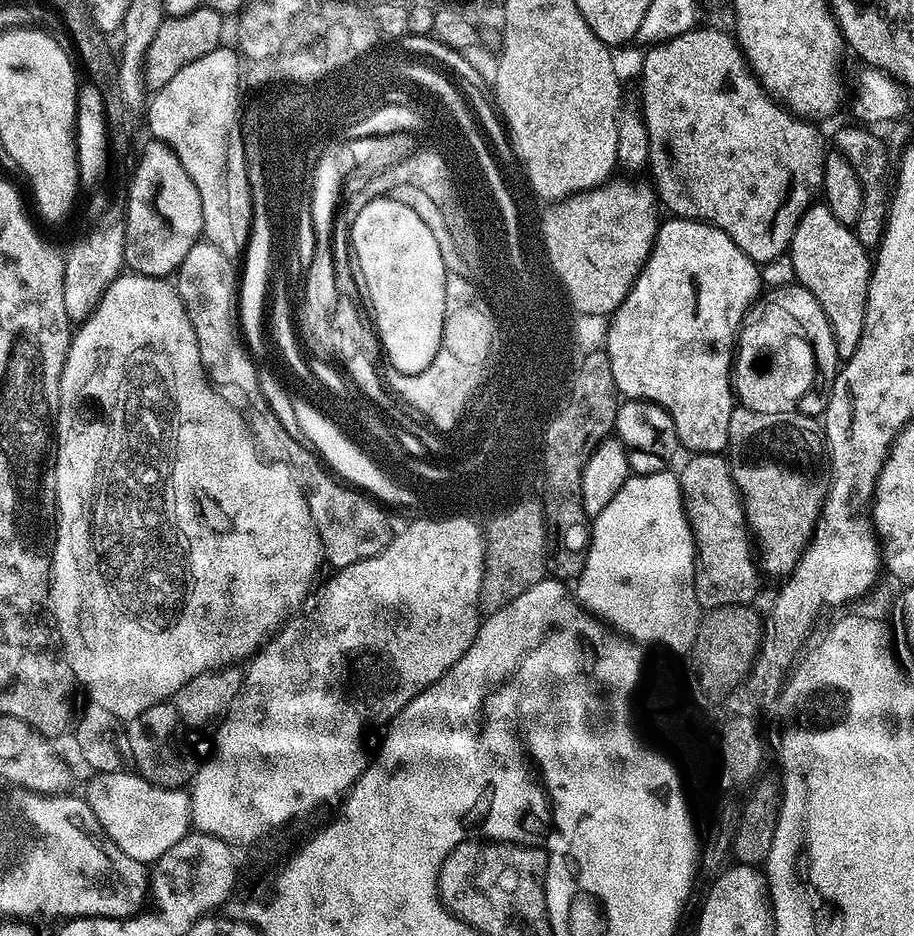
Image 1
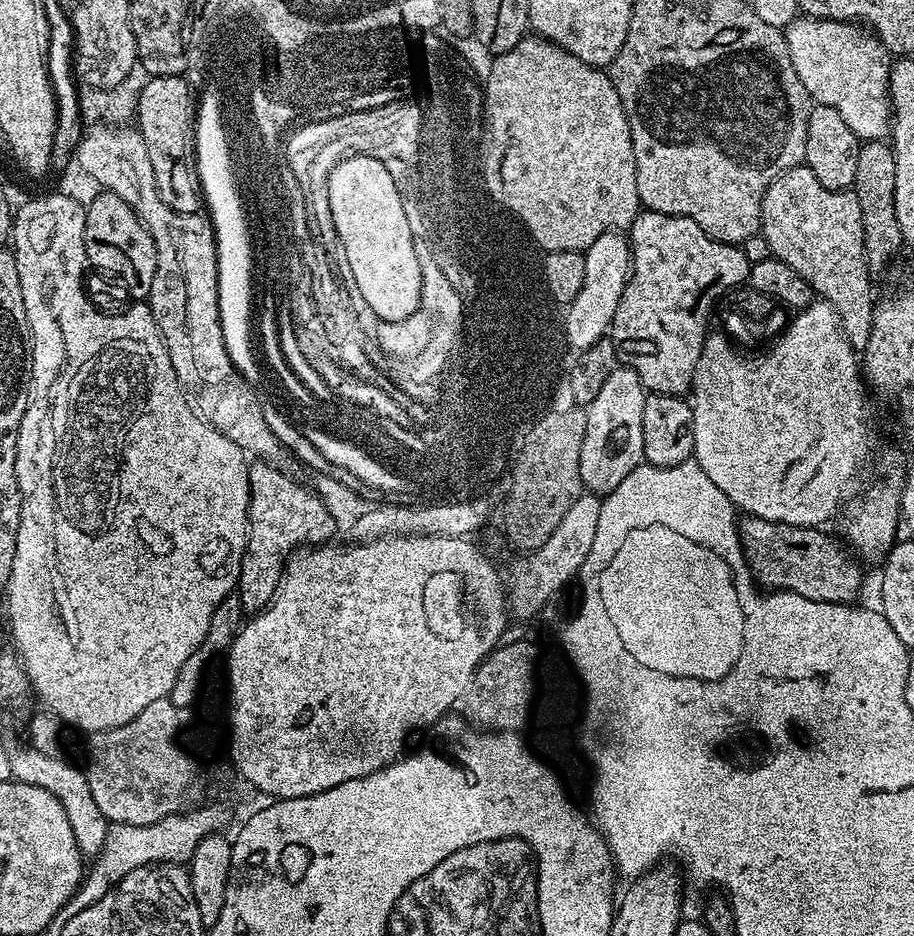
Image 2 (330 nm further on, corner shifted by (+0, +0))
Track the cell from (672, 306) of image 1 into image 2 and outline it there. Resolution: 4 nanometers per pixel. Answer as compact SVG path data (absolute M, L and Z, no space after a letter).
M647 210L641 211L632 223L630 243L632 275L628 277L626 290L622 290L622 302L618 302L618 310L612 319L610 339L616 345L619 363L632 368L649 393L684 396L691 389L704 337L710 328L708 315L711 312L713 315L721 297L747 281L748 259L743 247L710 238L706 230L690 218Z

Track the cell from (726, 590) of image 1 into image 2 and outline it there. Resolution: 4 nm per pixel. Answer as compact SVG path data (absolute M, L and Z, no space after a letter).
M745 515L739 525L744 557L757 585L768 590L802 594L802 598L810 598L814 602L852 604L859 601L856 599L864 584L861 565L855 559L848 560L845 545L835 535L827 536L819 527L770 522L766 518L749 515Z

